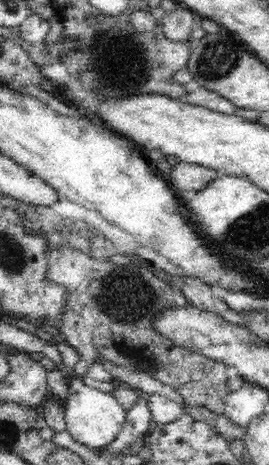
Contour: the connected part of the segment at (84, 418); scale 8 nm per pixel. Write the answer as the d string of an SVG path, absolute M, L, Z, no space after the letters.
M73 378L68 387L69 395L64 401L66 431L75 441L91 448L101 449L108 446L121 432L125 424L125 409L109 392L89 387L79 378Z

